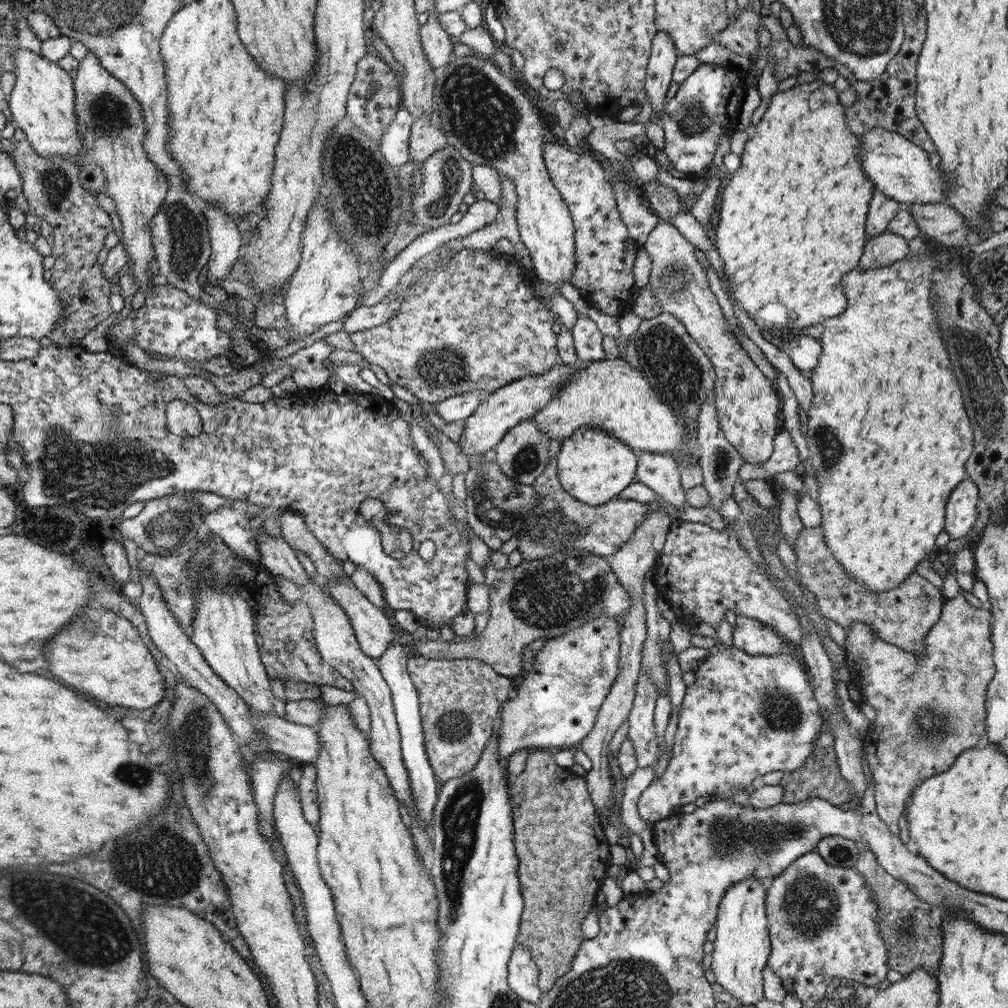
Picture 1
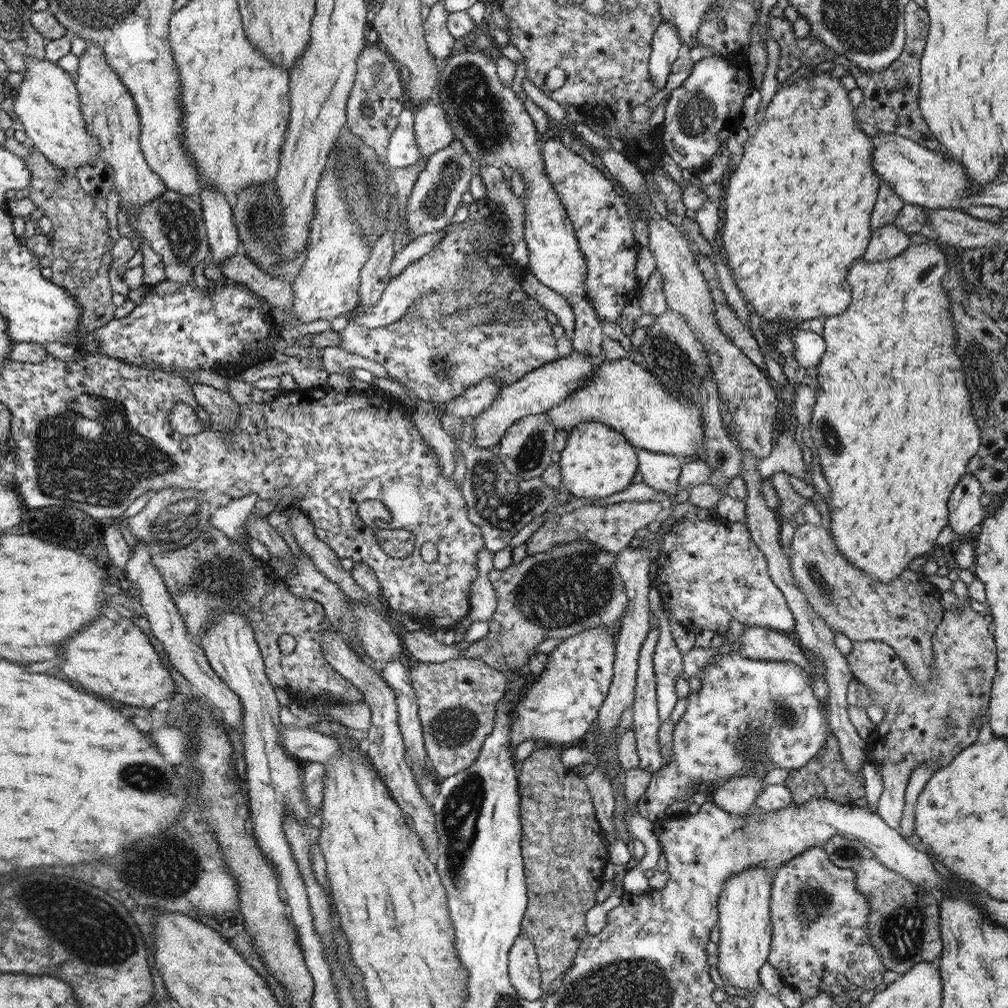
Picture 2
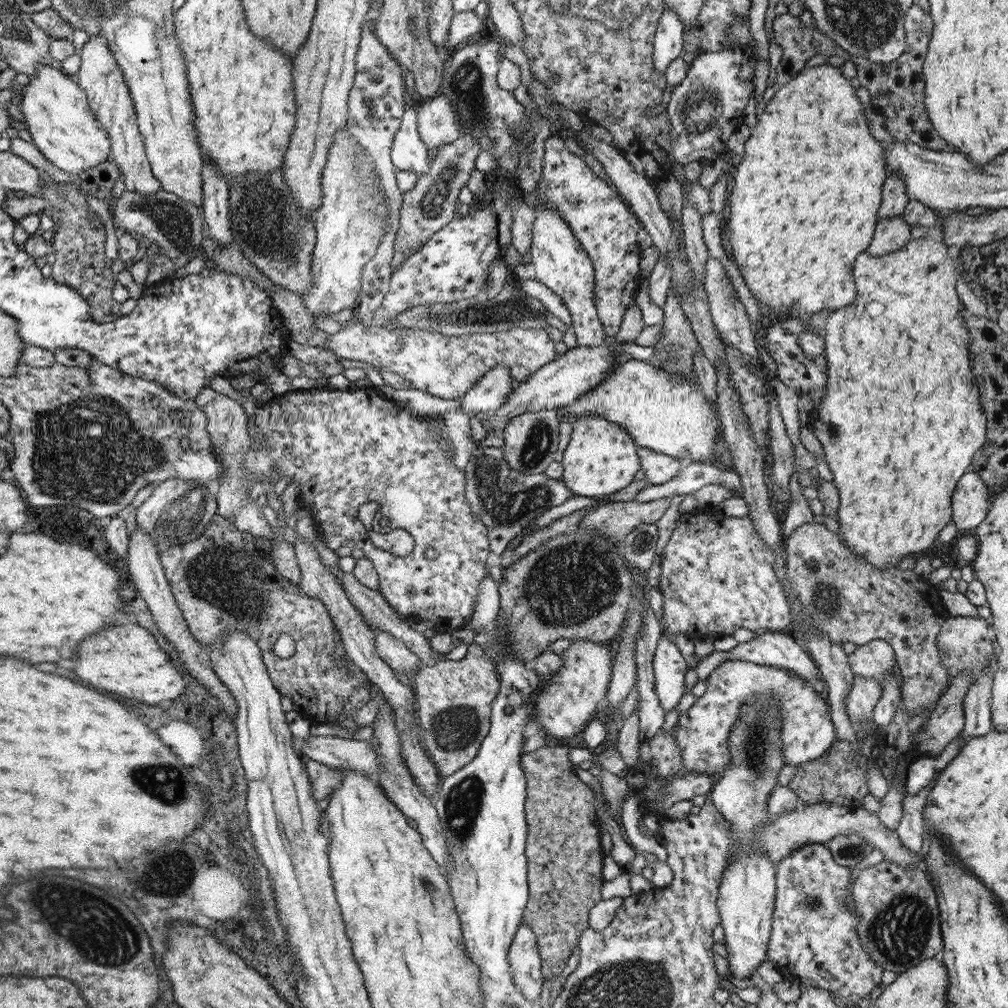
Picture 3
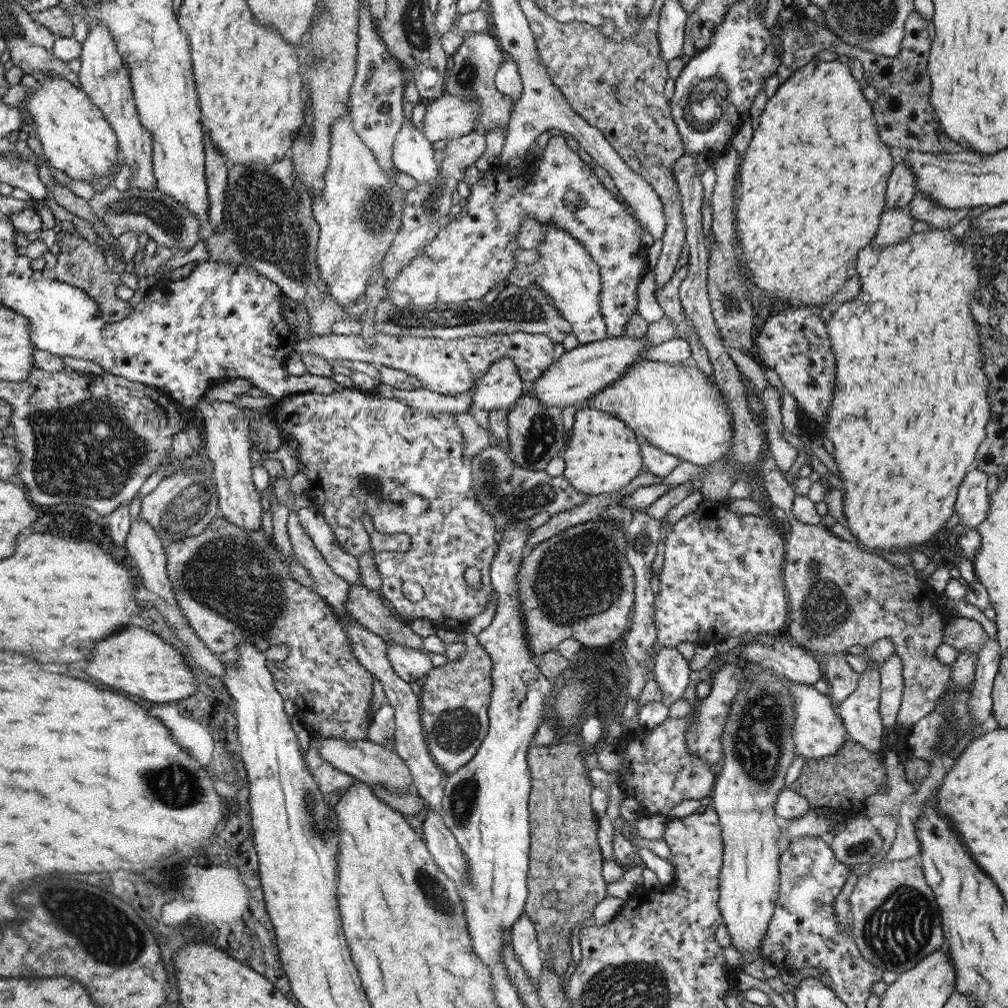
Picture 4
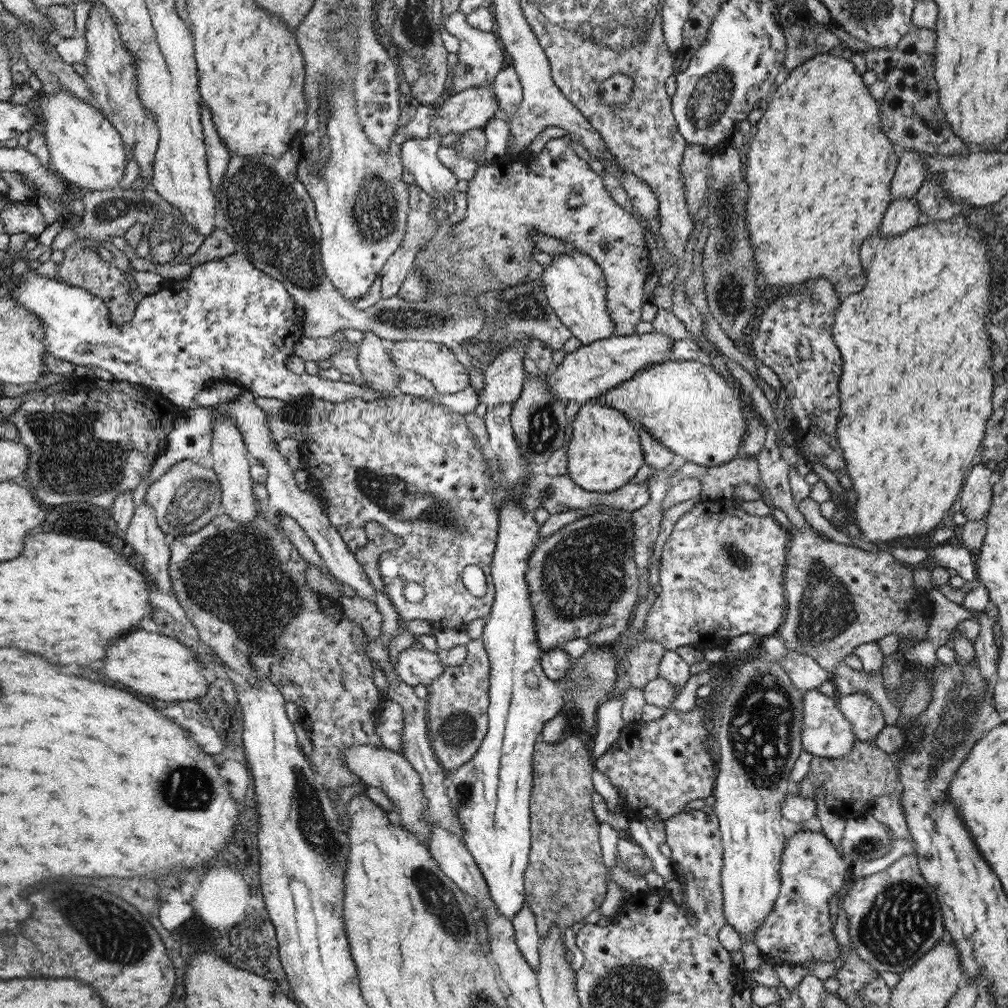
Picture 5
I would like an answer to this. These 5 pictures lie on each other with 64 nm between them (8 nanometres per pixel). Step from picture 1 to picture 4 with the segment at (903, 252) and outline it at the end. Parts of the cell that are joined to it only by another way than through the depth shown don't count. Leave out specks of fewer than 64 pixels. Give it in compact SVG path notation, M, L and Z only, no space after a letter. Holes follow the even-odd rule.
M909 205L886 209L881 216L878 231L870 245L883 247L898 244L913 233L915 218L910 214Z

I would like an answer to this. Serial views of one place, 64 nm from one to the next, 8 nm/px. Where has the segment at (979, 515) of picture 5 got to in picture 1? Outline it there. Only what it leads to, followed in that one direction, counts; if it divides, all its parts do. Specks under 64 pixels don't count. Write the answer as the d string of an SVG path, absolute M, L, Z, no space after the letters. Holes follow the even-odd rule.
M962 479L960 484L957 484L952 494L950 494L945 509L945 530L952 538L954 544L960 544L963 541L963 537L974 528L979 513L976 509L978 500L978 485L972 479Z

